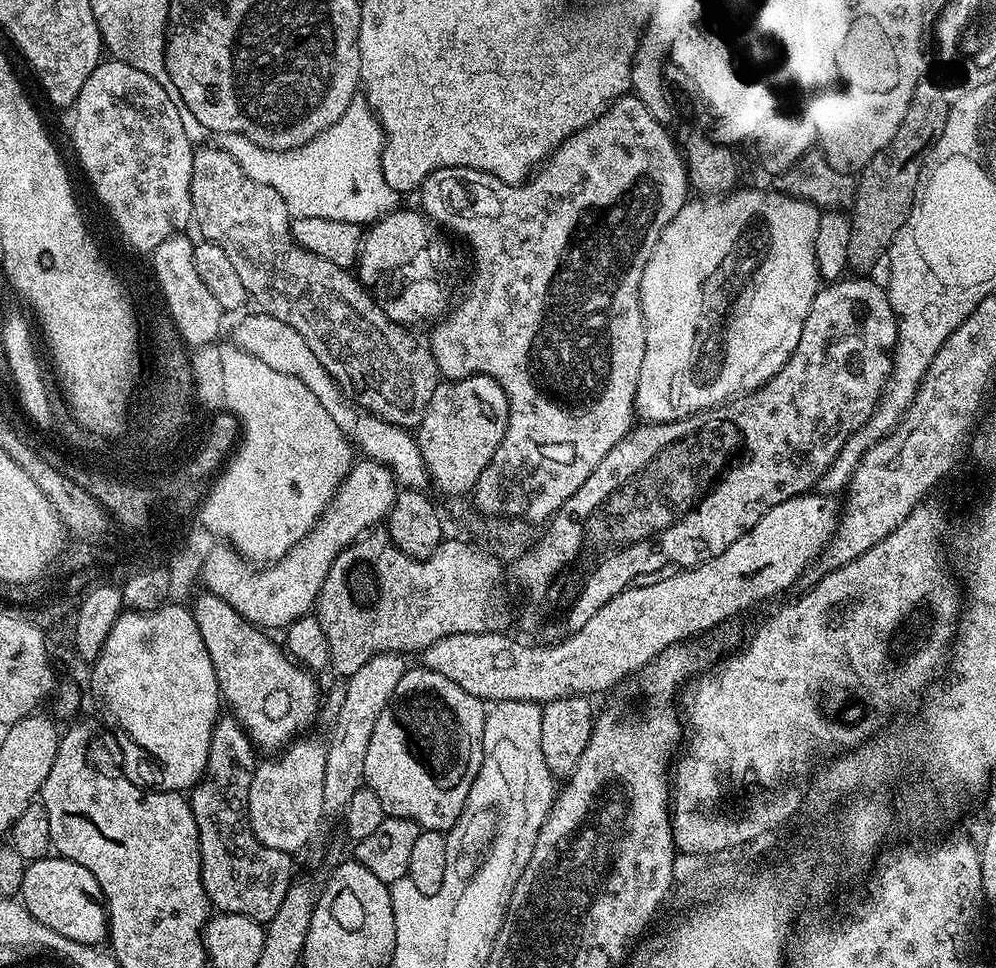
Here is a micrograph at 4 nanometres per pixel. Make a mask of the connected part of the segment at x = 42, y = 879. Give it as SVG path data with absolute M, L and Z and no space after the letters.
M49 854L40 860L33 860L25 867L19 899L30 914L50 930L73 939L74 942L100 946L108 934L108 914L104 897L100 894L98 878L78 866L78 862L65 860L59 854Z

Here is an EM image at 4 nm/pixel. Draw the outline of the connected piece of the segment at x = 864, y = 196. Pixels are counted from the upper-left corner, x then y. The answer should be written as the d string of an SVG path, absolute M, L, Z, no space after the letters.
M928 78L921 79L912 92L912 97L908 103L906 114L894 134L894 138L888 144L887 148L881 150L878 155L869 164L865 164L858 173L860 181L856 184L856 201L852 204L850 211L850 242L848 243L848 262L847 267L852 268L853 273L868 274L876 263L885 259L888 247L892 240L898 234L898 230L906 222L906 218L912 209L912 199L916 197L916 186L920 182L922 175L922 161L927 157L932 145L938 142L942 130L946 126L950 100L944 97L944 92L936 84L931 84Z

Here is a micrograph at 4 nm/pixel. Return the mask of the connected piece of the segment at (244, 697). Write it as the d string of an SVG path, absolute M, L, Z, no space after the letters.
M203 594L196 600L196 605L191 605L190 611L194 622L198 622L198 634L202 634L202 642L206 642L206 650L210 654L210 662L214 662L214 674L218 678L218 686L220 687L220 694L223 703L226 705L227 711L231 715L235 716L237 722L244 728L244 733L248 735L248 739L252 741L253 745L261 753L264 754L276 754L281 750L288 748L293 741L301 735L299 734L303 728L308 728L312 723L317 722L318 717L321 715L321 703L322 703L322 688L316 685L317 678L308 668L301 666L283 647L281 649L274 641L271 640L269 633L263 628L256 627L255 624L251 624L249 620L244 620L242 614L238 614L228 603L224 600L219 600L217 596L211 594Z

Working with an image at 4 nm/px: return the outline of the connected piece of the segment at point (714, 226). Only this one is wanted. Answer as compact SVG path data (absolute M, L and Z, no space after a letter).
M742 188L727 193L722 199L710 198L707 199L710 201L704 203L693 199L691 202L681 204L678 214L673 216L665 228L659 229L655 237L656 245L642 270L640 279L640 309L646 338L646 350L642 358L642 370L638 374L636 391L636 416L642 418L641 421L649 424L668 424L672 420L684 420L698 412L707 412L741 394L751 393L767 382L769 369L787 360L798 346L804 319L818 291L814 242L821 215L811 203L782 191L759 192L756 188Z

